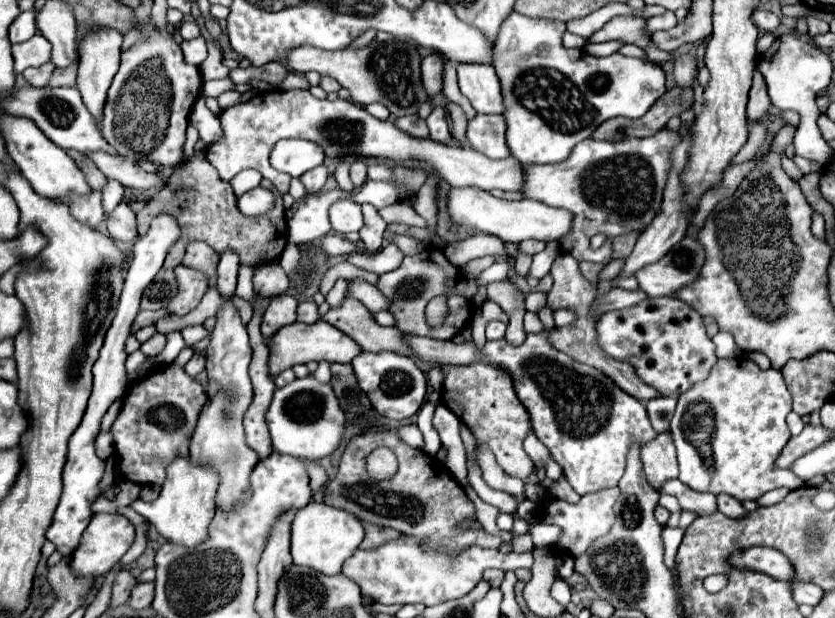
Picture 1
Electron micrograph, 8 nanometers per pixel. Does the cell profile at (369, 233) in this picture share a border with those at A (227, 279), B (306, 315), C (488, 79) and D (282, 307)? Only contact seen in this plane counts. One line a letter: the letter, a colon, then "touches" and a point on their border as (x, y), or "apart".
A: apart
B: apart
C: apart
D: apart

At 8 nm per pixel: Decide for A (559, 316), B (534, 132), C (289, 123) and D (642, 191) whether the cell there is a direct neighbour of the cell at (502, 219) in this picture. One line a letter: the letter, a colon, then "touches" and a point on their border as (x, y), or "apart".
A: apart
B: apart
C: touches (473, 187)
D: touches (557, 207)

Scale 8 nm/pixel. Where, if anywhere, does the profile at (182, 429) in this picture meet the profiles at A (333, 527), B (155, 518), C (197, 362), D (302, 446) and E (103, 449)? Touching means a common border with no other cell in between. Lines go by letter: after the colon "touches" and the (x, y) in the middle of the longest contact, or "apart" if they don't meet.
A: apart
B: touches (169, 464)
C: touches (189, 374)
D: apart
E: touches (112, 440)

